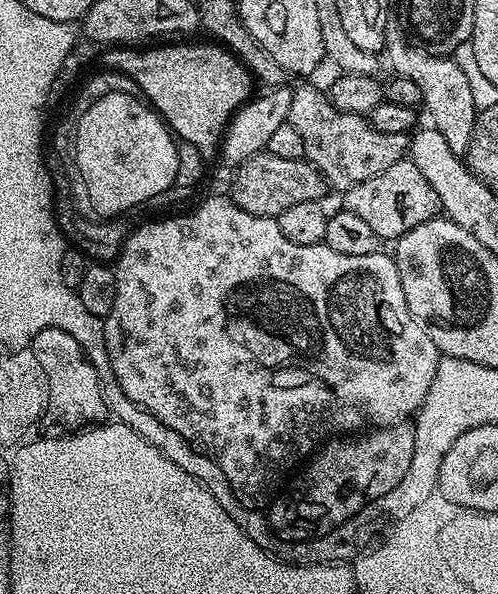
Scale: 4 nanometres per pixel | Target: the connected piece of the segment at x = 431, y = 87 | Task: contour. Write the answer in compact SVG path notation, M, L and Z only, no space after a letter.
M396 27L389 28L388 31L386 58L388 57L389 63L392 64L391 72L395 76L410 79L421 88L422 109L428 112L431 128L446 137L452 151L463 156L472 138L478 110L474 103L474 95L470 95L470 83L462 67L458 67L458 63L451 56L428 53L401 33Z

